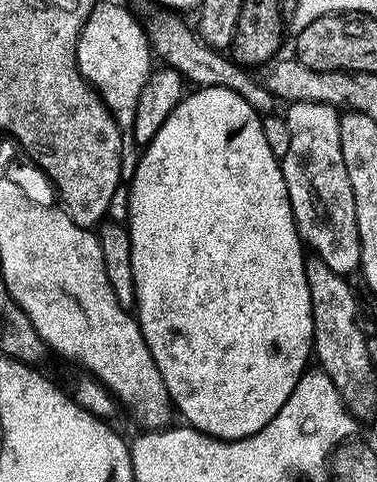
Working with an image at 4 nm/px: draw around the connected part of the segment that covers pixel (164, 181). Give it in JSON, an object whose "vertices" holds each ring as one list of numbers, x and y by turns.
{"vertices":[[199,87,192,90,193,93,184,94,183,100,177,105,177,109,173,109,173,113,169,113,169,117,165,117,165,125,161,125,161,129,157,129,157,137,150,139,142,148,139,156,139,164,135,167,135,172,129,176,131,183,131,192,127,195,127,219,125,218,125,226,129,237,131,238,131,252,133,253,133,285,135,286,135,306,139,321,139,328,145,337,145,345,149,345,149,353,153,357,153,361,157,365,157,369,161,369,161,377,165,381,165,389,167,395,171,399,174,410,184,415,186,422,190,426,196,427,198,431,203,431,206,435,212,435,215,439,244,439,253,433,257,433,261,429,265,429,265,425,269,425,269,421,273,421,273,417,277,417,277,413,281,409,281,405,285,405,285,401,289,401,289,397,293,393,293,389,297,385,297,381,308,370,310,360,313,355,313,340,315,338,315,330,313,329,313,305,309,297,309,281,305,277,305,265,307,259,305,252,305,244,299,237,299,227,295,223,293,217,293,209,289,201,289,189,285,185,285,177,283,176,283,168,281,159,274,155,273,150,269,149,269,144,265,139,265,129,263,128,263,120,260,113,255,112,255,107,246,99,245,94,240,93,233,88,221,87]]}

